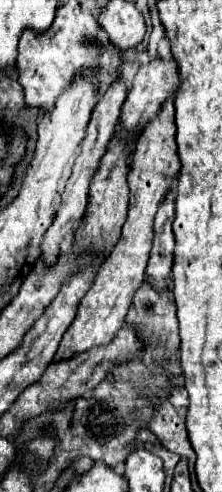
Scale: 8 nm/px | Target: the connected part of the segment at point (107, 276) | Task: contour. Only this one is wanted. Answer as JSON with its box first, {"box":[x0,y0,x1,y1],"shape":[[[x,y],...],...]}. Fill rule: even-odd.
{"box":[55,100,181,362],"shape":[[[173,100],[165,102],[165,106],[157,112],[155,122],[149,122],[145,126],[145,134],[137,140],[133,158],[131,158],[131,172],[129,172],[129,214],[127,222],[123,224],[121,238],[115,246],[115,250],[105,258],[101,264],[93,286],[85,294],[85,298],[79,304],[77,316],[71,322],[69,330],[63,336],[63,342],[55,354],[55,362],[59,360],[71,360],[77,354],[83,354],[95,346],[109,344],[117,330],[123,326],[123,320],[127,316],[127,310],[133,302],[133,294],[143,284],[145,278],[145,266],[149,260],[151,244],[153,244],[153,220],[157,214],[157,206],[161,204],[161,198],[173,188],[173,182],[181,170],[181,160],[177,154],[175,144],[175,108]]]}

